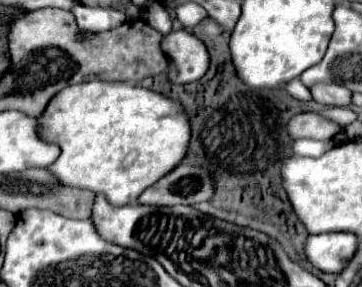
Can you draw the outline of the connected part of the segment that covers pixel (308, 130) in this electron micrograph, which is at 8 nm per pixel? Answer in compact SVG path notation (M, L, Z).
M300 113L288 121L288 135L292 139L332 139L342 125L334 121L326 121L316 113Z

